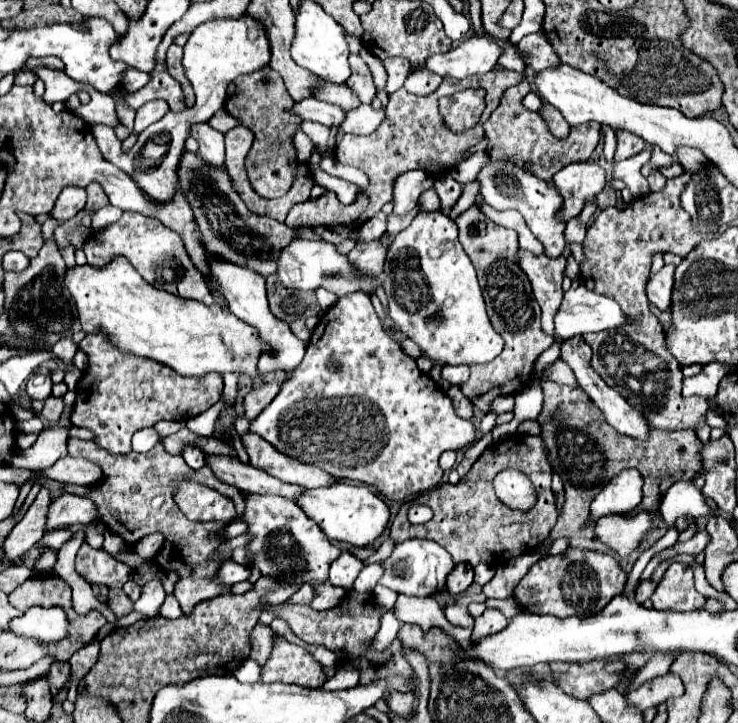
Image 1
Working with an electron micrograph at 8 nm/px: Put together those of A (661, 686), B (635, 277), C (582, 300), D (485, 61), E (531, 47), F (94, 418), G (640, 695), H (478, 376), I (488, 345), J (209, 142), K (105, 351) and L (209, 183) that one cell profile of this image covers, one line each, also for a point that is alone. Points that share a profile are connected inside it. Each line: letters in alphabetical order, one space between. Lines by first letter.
A G
B
C
D
E
F K
H
I
J
L

